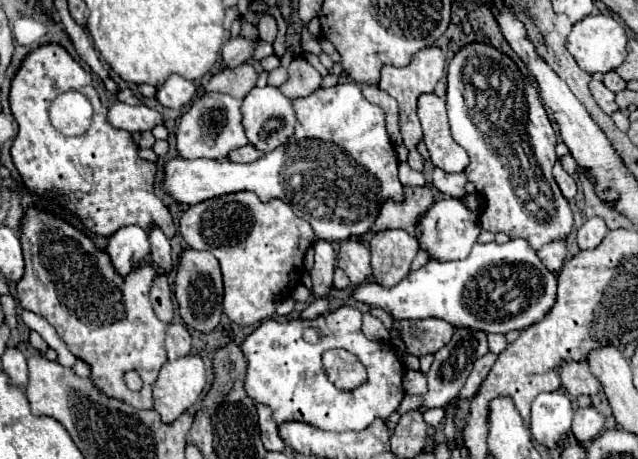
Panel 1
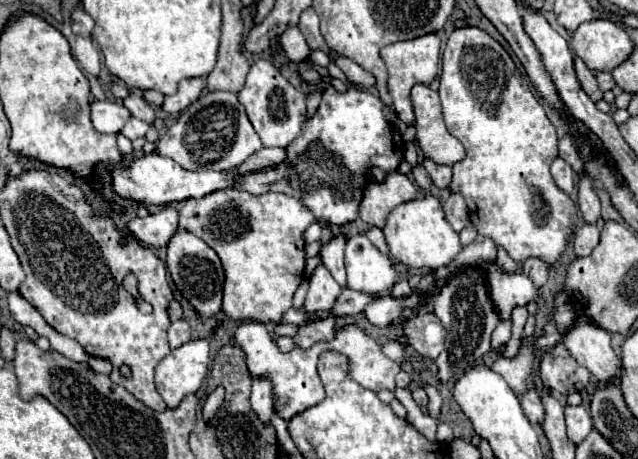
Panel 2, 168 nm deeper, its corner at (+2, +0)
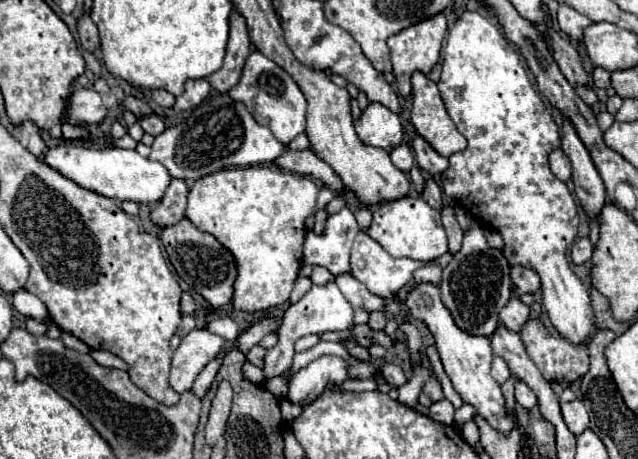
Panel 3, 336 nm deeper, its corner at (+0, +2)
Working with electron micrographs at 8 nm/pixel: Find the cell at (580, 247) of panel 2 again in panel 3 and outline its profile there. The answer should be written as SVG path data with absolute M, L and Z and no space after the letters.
M584 237L584 239L578 239L572 247L570 247L570 259L574 265L584 265L588 263L592 257L592 245L590 245L590 239Z

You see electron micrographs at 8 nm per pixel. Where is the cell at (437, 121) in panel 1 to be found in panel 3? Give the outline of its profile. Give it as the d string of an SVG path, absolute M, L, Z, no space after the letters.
M416 71L412 75L412 111L410 121L414 129L444 157L466 149L466 139L456 129L454 121L448 117L444 101L438 93L434 81L424 73Z

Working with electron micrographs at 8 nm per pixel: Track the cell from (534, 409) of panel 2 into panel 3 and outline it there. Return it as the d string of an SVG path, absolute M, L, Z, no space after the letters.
M516 379L516 383L514 383L514 395L516 395L516 403L520 403L526 409L532 409L536 405L534 391L520 379Z

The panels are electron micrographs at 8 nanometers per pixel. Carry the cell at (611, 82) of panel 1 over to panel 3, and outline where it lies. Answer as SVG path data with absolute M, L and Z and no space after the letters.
M596 67L596 69L594 69L592 79L594 79L594 85L600 87L600 89L608 89L608 87L610 87L610 73L604 71L602 67Z

